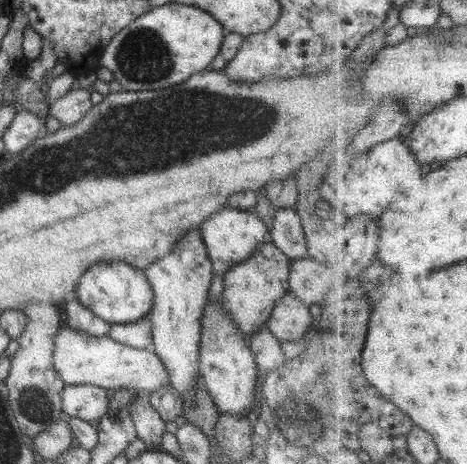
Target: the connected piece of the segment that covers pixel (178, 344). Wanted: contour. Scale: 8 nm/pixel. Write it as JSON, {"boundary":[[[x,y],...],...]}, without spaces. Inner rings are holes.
{"boundary":[[[191,227],[181,235],[169,249],[167,255],[155,261],[143,269],[145,278],[153,290],[153,305],[148,313],[151,321],[151,349],[155,355],[161,359],[167,375],[169,375],[169,386],[180,394],[189,393],[193,390],[193,383],[200,377],[198,361],[199,359],[199,335],[201,335],[201,324],[199,317],[201,311],[208,303],[207,293],[209,293],[209,283],[213,279],[211,259],[207,255],[206,247],[201,241],[199,227]]]}

